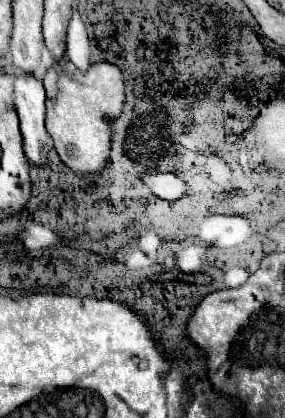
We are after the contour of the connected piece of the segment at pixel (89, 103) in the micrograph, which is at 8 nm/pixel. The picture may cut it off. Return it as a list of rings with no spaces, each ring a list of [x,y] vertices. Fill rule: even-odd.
[[[66,55],[54,63],[54,95],[46,99],[46,129],[54,141],[60,159],[76,173],[100,171],[110,153],[110,123],[120,115],[124,105],[124,79],[116,65],[112,63],[92,63],[86,73],[82,73]]]

